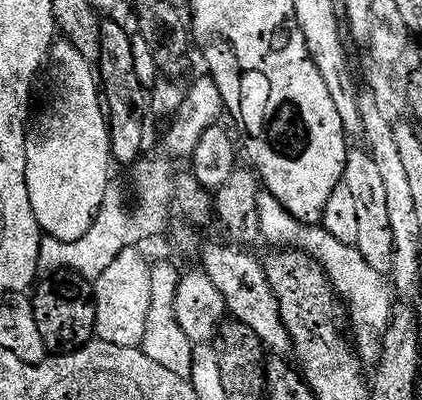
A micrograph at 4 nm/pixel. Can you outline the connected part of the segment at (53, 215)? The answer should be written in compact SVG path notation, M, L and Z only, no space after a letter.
M64 38L56 39L51 46L49 53L49 68L51 64L51 105L43 112L43 117L39 121L30 125L27 133L27 149L25 150L25 162L27 169L25 170L25 178L29 186L29 202L33 206L33 214L37 218L40 229L46 235L52 236L55 239L60 239L61 242L75 243L83 238L98 218L99 212L105 207L103 199L107 196L107 187L111 184L111 168L113 169L113 157L111 155L111 129L109 127L109 116L105 111L105 100L101 95L101 80L97 75L93 64L85 60L84 55L73 46L70 41Z

